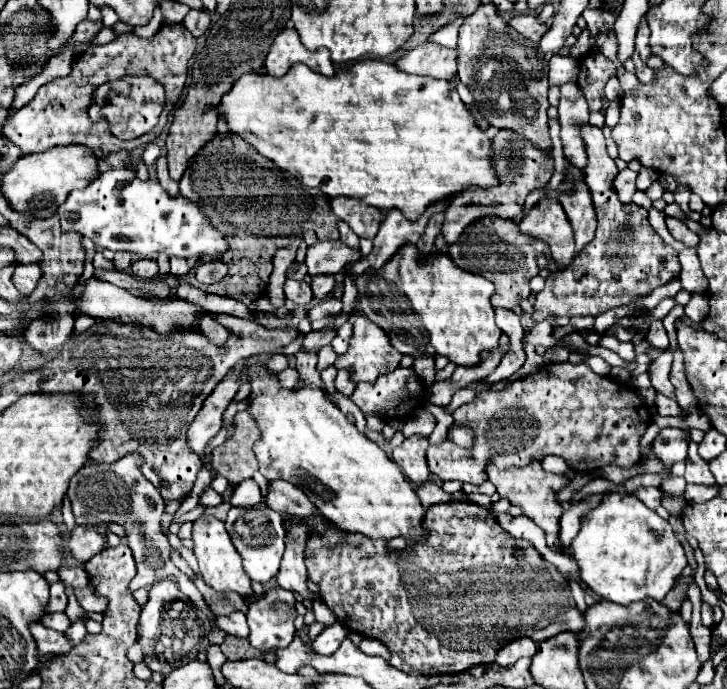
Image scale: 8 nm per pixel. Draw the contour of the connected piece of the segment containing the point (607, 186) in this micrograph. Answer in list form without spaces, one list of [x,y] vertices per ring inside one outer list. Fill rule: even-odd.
[[[582,124],[580,134],[588,154],[584,176],[598,220],[596,238],[564,272],[556,272],[556,276],[546,278],[544,290],[538,292],[534,300],[534,322],[542,322],[552,314],[568,318],[598,316],[610,308],[630,304],[654,288],[672,282],[682,270],[676,250],[664,244],[650,226],[648,212],[636,204],[620,204],[616,192],[612,192],[612,178],[618,174],[618,168],[606,152],[602,130],[592,124]]]

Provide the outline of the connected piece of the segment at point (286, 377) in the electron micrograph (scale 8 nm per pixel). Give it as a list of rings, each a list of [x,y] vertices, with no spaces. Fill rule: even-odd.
[[[286,368],[286,370],[278,372],[278,380],[280,380],[280,386],[282,386],[282,388],[294,388],[294,384],[300,382],[300,380],[296,378],[296,370],[294,370],[294,368]]]

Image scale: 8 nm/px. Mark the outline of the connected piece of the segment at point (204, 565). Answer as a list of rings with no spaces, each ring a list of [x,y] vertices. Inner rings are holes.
[[[202,516],[200,520],[194,522],[192,528],[192,542],[194,542],[194,554],[198,558],[198,566],[200,566],[200,574],[204,578],[204,582],[208,586],[212,586],[218,592],[236,592],[240,594],[244,600],[254,598],[254,590],[252,584],[246,576],[246,572],[242,572],[242,556],[236,552],[224,522],[220,522],[214,516]]]

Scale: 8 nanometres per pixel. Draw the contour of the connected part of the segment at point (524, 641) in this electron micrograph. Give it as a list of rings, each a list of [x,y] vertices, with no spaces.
[[[518,638],[510,644],[506,644],[498,654],[496,654],[496,662],[500,666],[512,666],[518,658],[532,658],[536,654],[536,642],[528,640],[528,638]]]

